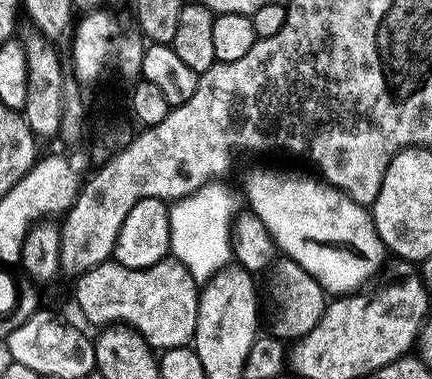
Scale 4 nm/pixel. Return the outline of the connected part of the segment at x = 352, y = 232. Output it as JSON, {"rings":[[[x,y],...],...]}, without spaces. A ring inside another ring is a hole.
{"rings":[[[255,168],[247,176],[247,200],[249,203],[250,211],[255,213],[255,216],[264,223],[265,230],[268,232],[271,239],[274,241],[276,249],[286,259],[296,260],[297,263],[303,267],[314,280],[319,283],[324,293],[327,294],[351,294],[356,290],[364,287],[363,283],[378,270],[383,264],[383,256],[385,257],[385,249],[383,247],[383,239],[377,234],[375,229],[375,221],[372,213],[368,211],[362,204],[358,204],[354,198],[348,196],[340,188],[335,188],[334,185],[324,182],[322,179],[314,178],[315,180],[306,180],[303,176],[298,176],[295,172],[274,172],[271,168]]]}

